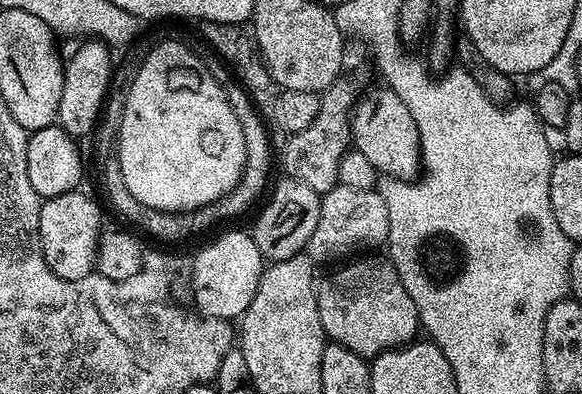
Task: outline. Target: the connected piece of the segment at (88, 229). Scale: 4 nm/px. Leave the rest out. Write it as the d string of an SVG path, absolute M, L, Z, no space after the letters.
M80 192L48 198L39 207L39 247L45 264L61 280L76 282L95 270L95 253L99 247L99 206Z

